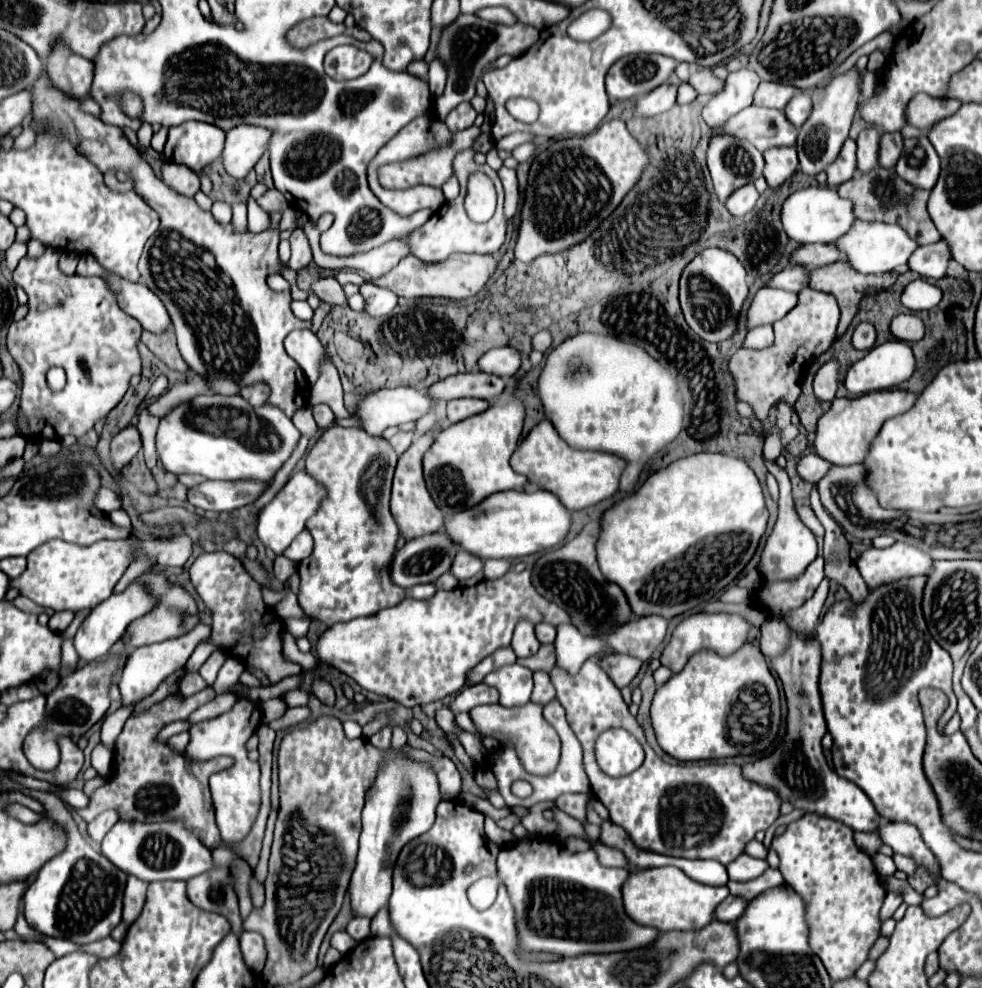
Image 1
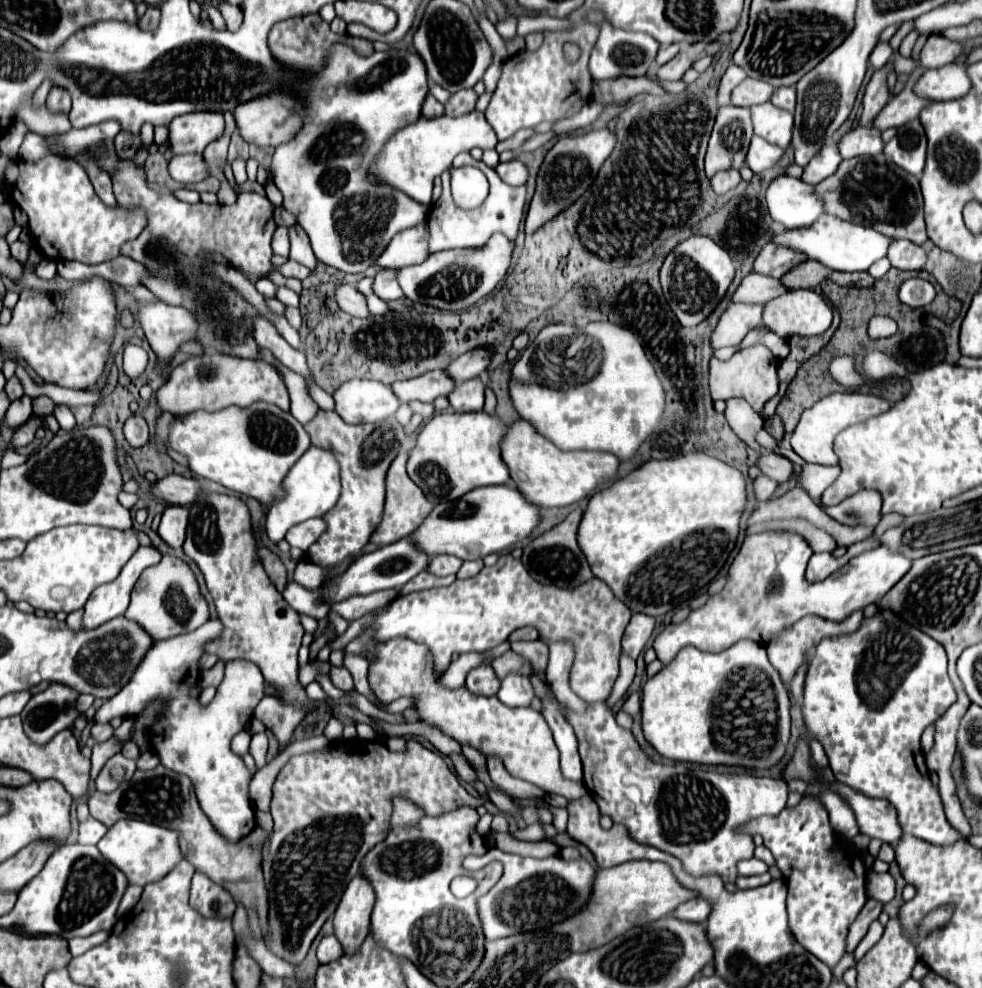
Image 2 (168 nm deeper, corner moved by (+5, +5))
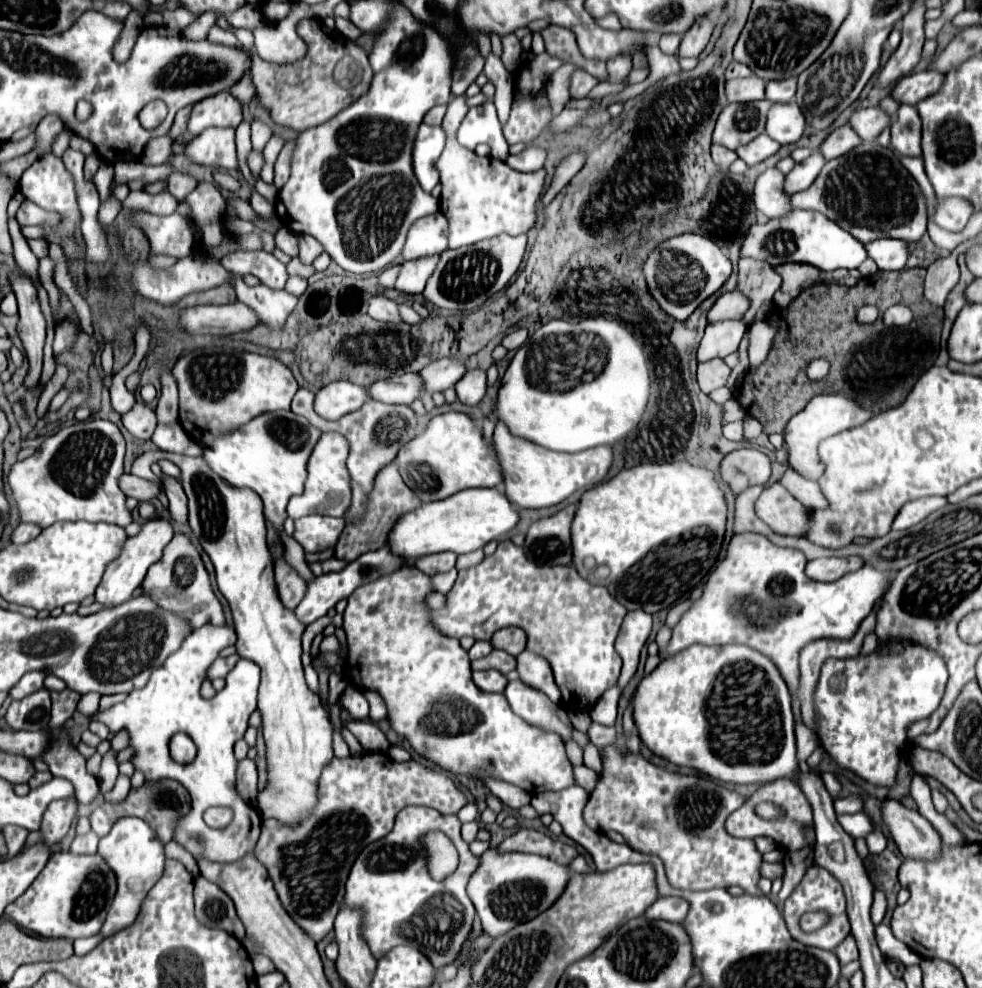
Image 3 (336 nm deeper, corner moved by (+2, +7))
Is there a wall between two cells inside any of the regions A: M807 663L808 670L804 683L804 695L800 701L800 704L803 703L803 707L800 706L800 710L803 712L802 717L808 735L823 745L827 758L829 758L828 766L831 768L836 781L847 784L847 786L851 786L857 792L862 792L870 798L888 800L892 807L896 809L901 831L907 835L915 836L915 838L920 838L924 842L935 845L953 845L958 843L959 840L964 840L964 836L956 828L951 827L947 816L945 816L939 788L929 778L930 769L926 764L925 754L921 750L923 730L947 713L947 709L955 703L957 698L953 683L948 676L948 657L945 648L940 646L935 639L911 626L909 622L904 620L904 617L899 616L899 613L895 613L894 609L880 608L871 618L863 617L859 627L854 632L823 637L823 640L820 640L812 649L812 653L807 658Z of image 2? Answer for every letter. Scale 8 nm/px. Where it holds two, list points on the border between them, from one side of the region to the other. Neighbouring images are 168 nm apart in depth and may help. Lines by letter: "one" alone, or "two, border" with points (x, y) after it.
A: one

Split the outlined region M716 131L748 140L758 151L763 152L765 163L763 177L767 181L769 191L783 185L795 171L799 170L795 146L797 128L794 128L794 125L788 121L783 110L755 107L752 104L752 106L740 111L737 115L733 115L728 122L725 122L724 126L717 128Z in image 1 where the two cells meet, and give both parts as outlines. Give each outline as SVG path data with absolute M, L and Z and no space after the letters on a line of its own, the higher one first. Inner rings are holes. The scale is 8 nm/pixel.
M753 104L733 115L716 131L748 140L761 152L771 147L795 146L797 140L797 128L788 121L783 110Z
M796 146L771 147L763 152L765 177L768 190L783 185L788 178L799 170Z

